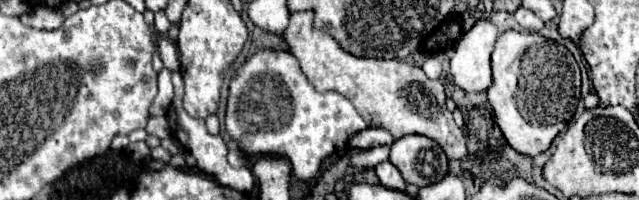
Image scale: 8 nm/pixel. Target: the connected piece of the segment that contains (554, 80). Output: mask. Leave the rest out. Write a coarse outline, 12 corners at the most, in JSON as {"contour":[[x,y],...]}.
{"contour":[[506,31],[488,103],[508,145],[538,155],[580,99],[572,53]]}

